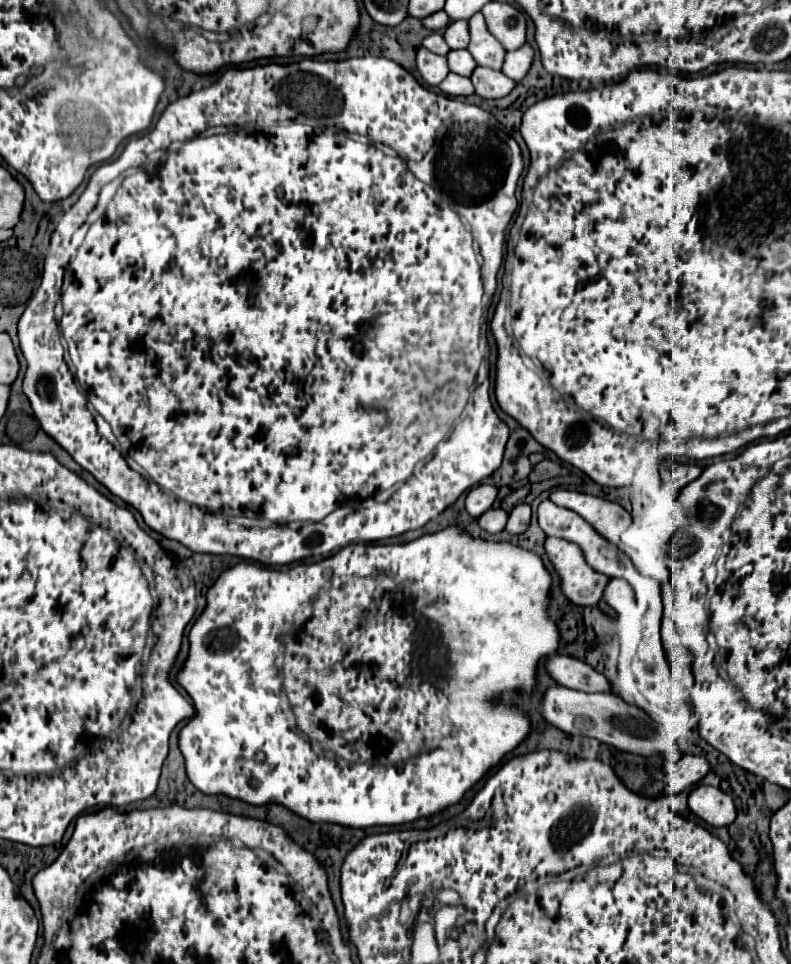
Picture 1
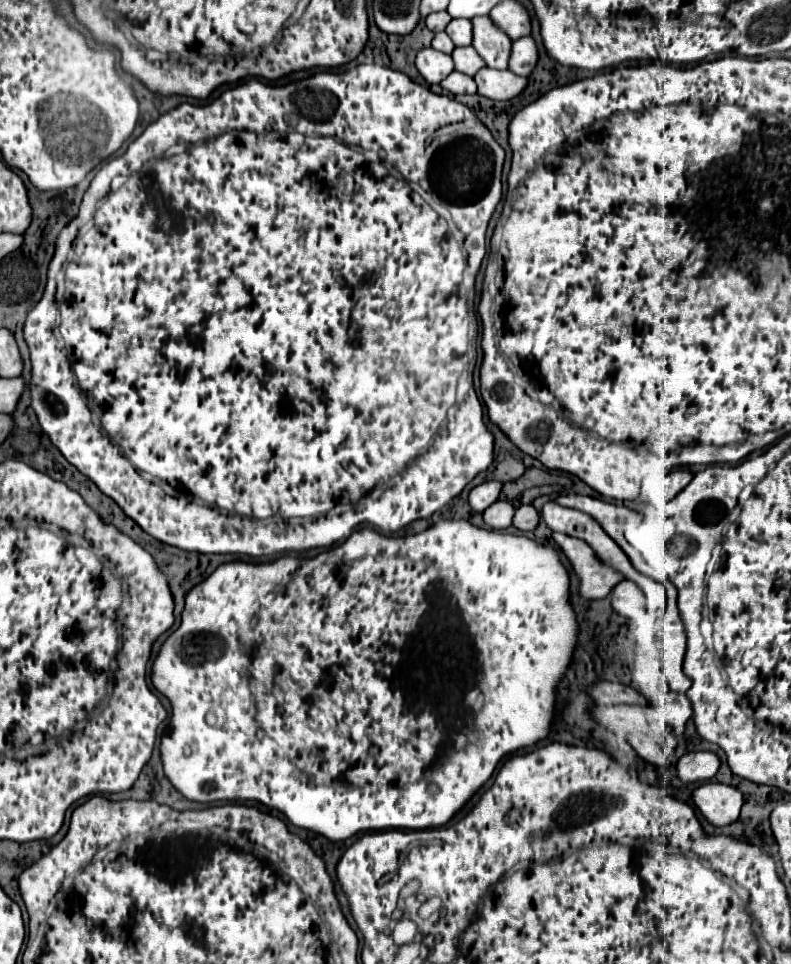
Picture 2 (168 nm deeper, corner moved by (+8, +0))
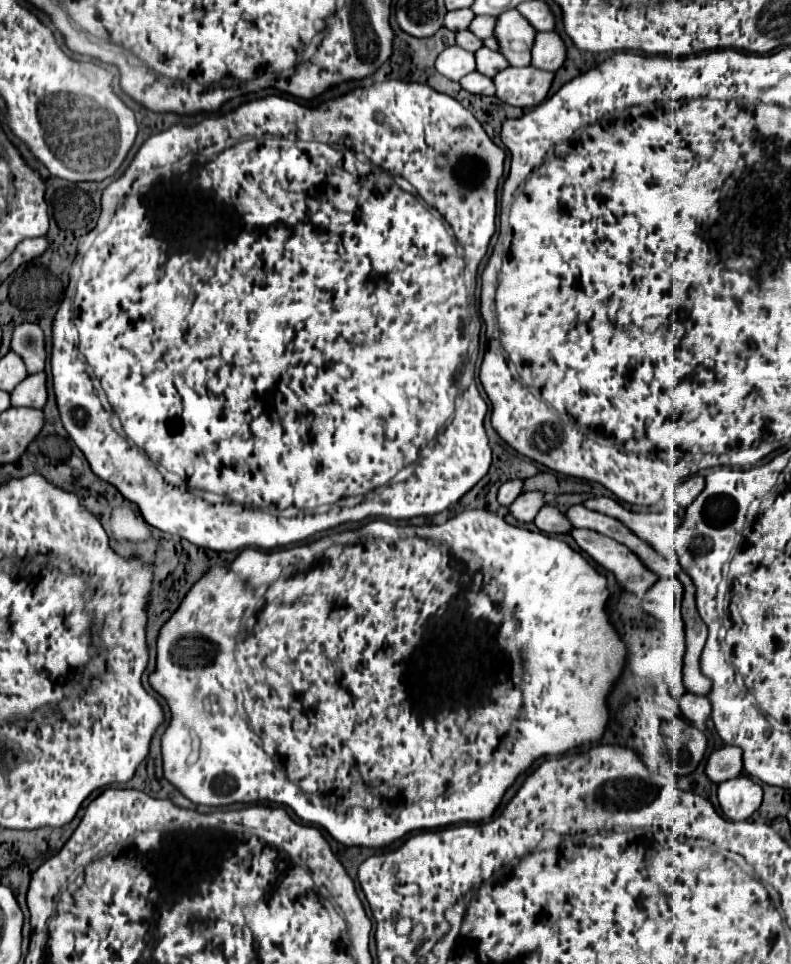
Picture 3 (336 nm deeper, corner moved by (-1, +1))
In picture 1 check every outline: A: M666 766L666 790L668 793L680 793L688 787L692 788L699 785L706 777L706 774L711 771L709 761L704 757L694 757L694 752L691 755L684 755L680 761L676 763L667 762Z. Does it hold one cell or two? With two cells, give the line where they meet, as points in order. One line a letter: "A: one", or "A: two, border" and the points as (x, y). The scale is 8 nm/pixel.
A: one

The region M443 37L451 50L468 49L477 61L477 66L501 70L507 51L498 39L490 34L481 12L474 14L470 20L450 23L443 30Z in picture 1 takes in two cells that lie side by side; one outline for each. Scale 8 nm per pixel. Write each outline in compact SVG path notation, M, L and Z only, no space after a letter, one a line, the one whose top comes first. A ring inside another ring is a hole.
M481 12L474 14L468 20L470 43L468 51L477 61L477 66L489 67L489 69L501 70L504 64L506 49L490 34L487 29L485 17Z
M459 20L450 23L443 30L443 37L451 50L467 49L470 43L468 20Z

